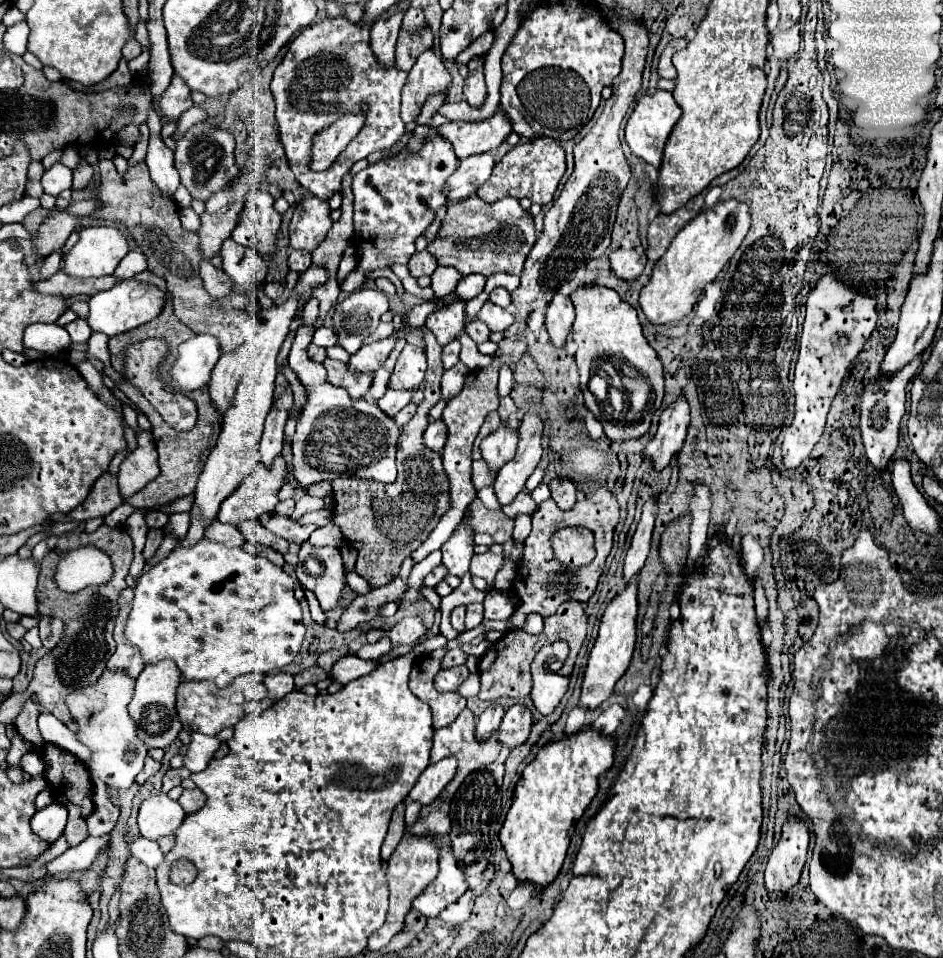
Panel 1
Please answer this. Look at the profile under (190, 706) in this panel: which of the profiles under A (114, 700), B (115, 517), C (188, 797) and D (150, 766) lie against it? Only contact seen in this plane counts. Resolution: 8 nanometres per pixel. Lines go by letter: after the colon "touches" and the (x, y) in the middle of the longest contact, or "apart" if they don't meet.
A: apart
B: apart
C: apart
D: apart

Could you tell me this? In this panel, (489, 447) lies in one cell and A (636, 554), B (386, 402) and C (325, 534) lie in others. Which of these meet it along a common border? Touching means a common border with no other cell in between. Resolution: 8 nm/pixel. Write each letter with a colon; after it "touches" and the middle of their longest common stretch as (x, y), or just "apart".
A: apart
B: apart
C: apart

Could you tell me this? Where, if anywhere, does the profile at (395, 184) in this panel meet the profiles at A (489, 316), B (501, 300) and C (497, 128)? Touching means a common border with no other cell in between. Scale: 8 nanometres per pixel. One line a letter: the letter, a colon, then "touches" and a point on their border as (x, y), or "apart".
A: apart
B: apart
C: touches (448, 144)

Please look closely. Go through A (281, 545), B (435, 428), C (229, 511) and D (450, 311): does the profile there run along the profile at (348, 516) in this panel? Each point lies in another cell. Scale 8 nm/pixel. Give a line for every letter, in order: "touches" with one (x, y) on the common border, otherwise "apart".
A: apart
B: touches (425, 444)
C: apart
D: touches (433, 336)

